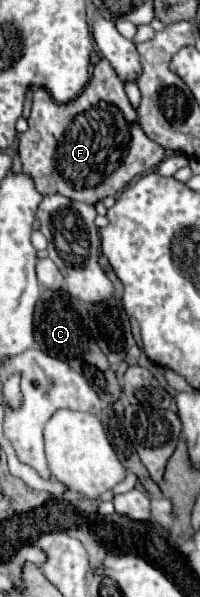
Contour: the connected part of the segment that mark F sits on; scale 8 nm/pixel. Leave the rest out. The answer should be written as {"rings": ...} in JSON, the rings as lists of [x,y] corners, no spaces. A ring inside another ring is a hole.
{"rings":[[[104,57],[94,65],[94,73],[86,89],[68,103],[56,103],[42,87],[34,89],[34,103],[28,123],[30,129],[20,135],[20,159],[24,173],[32,175],[36,189],[42,195],[62,193],[74,201],[96,203],[108,195],[118,195],[130,179],[148,169],[154,169],[166,157],[164,149],[156,141],[148,139],[148,135],[144,135],[144,131],[140,129],[136,111],[124,91],[124,83]]]}

